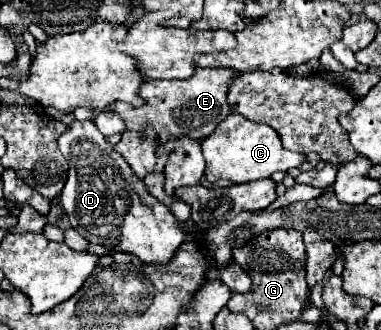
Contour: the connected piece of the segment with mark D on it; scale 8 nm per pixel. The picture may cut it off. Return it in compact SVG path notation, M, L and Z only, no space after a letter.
M76 120L70 124L68 132L58 138L58 148L68 160L68 180L64 184L64 190L60 194L60 204L64 212L68 214L70 226L82 234L88 242L100 244L108 250L120 250L130 252L138 256L142 262L160 262L166 264L174 256L176 248L184 242L186 234L180 228L176 216L170 212L168 206L154 200L150 192L146 192L144 182L132 172L132 168L126 164L126 160L112 150L112 144L102 136L102 132L96 128L92 120Z

